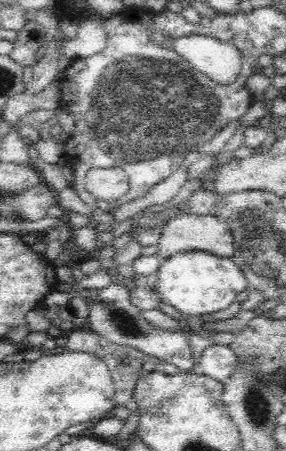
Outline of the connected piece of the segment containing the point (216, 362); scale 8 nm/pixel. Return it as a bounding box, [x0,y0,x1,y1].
[194,344,238,383]

